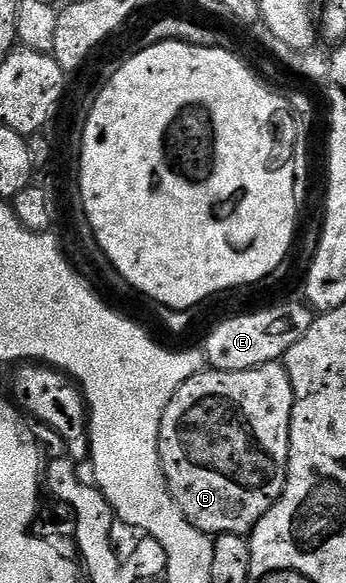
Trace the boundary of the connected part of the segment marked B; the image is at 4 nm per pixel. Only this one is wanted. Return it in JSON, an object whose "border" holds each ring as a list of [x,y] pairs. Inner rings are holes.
{"border":[[[269,361],[265,365],[260,365],[247,371],[219,371],[218,369],[206,368],[204,371],[194,373],[191,379],[187,379],[175,391],[171,403],[163,411],[163,419],[159,427],[159,459],[161,460],[161,470],[165,476],[167,487],[183,515],[199,531],[210,535],[220,535],[222,533],[234,533],[240,537],[253,532],[255,523],[271,511],[271,507],[283,495],[285,484],[289,478],[289,432],[291,431],[291,411],[293,410],[293,388],[291,379],[287,375],[284,364],[281,361]]]}

